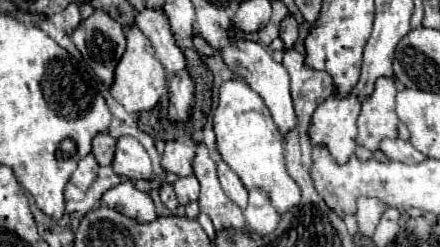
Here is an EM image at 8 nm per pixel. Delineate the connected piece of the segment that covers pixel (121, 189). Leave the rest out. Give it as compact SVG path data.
M124 181L108 189L102 197L102 203L112 209L118 209L122 215L138 223L150 223L158 217L152 197L144 191L138 191L132 181Z

